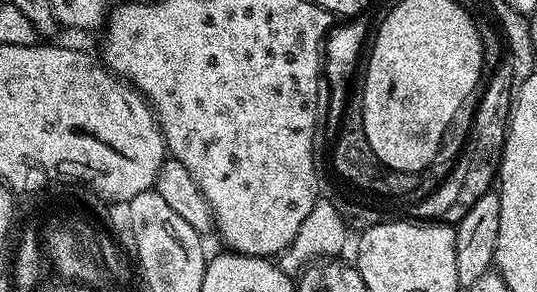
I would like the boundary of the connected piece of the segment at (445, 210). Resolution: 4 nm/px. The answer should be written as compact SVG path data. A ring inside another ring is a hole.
M500 62L491 71L492 79L483 87L484 95L476 106L476 115L472 118L472 127L468 130L468 139L452 166L452 171L441 180L416 206L415 217L420 220L439 220L444 224L455 224L474 208L474 204L481 196L493 189L500 172L500 161L504 155L504 141L508 139L508 120L512 112L512 105L508 102L508 78L512 78L512 70L508 70Z

